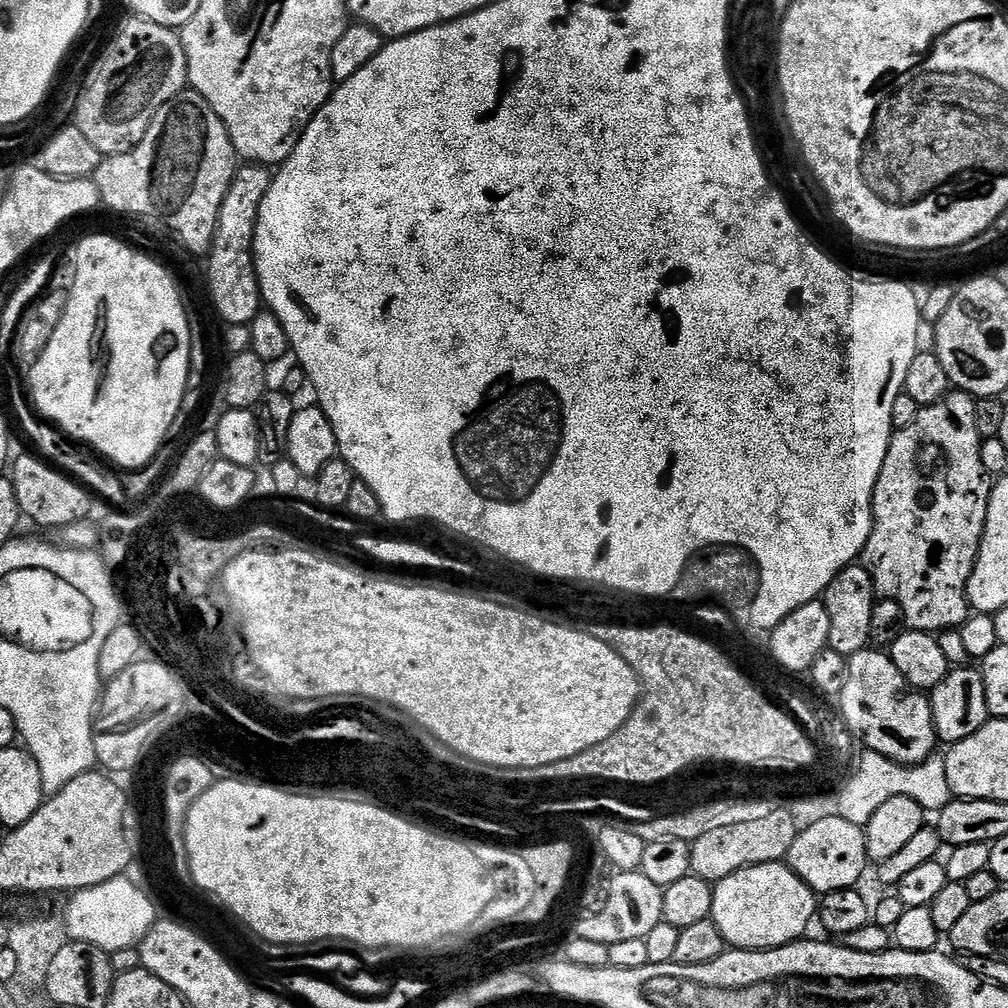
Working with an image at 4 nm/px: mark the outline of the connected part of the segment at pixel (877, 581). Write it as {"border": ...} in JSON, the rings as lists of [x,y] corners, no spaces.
{"border":[[[959,390],[949,391],[935,404],[921,407],[914,422],[893,435],[872,495],[872,529],[862,553],[862,564],[871,571],[875,595],[896,600],[903,623],[917,632],[939,634],[956,630],[970,615],[968,579],[976,565],[990,491],[980,453],[982,437],[976,424],[977,407],[969,392]]]}

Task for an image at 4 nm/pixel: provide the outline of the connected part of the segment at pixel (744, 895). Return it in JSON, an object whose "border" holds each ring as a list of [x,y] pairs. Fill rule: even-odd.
{"border":[[[777,862],[774,864],[755,864],[753,868],[743,868],[734,874],[730,874],[724,880],[719,881],[712,890],[712,915],[711,919],[718,926],[718,930],[722,934],[725,945],[731,946],[736,950],[767,950],[769,948],[781,948],[784,944],[793,943],[805,935],[804,932],[808,928],[808,923],[813,923],[814,917],[818,912],[818,896],[813,892],[808,883],[801,876],[797,876],[787,863]]]}

